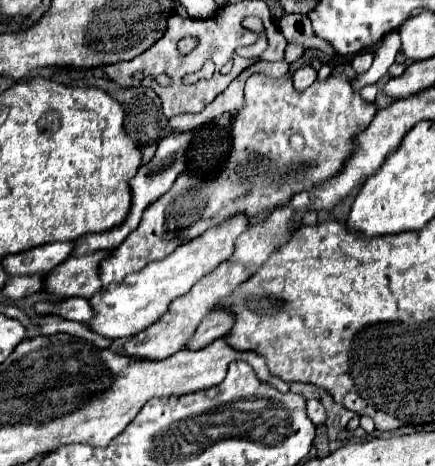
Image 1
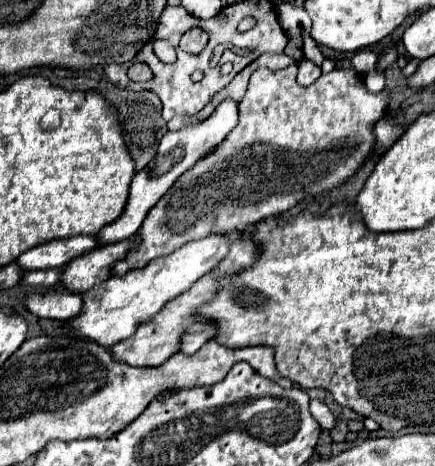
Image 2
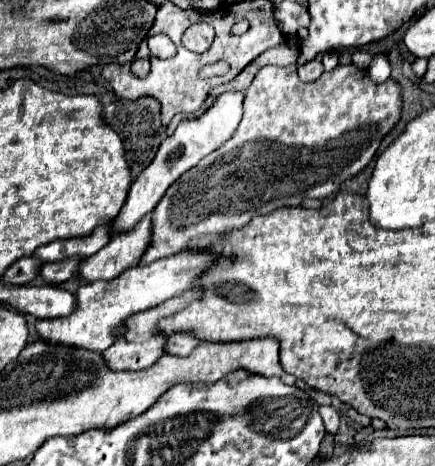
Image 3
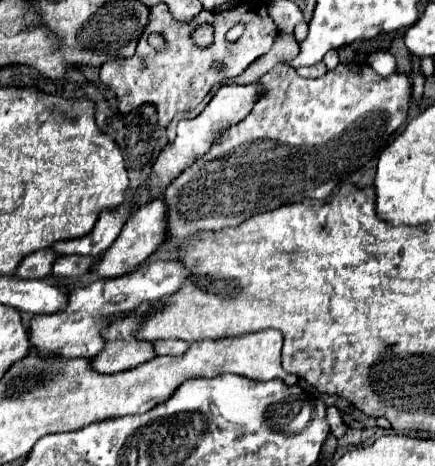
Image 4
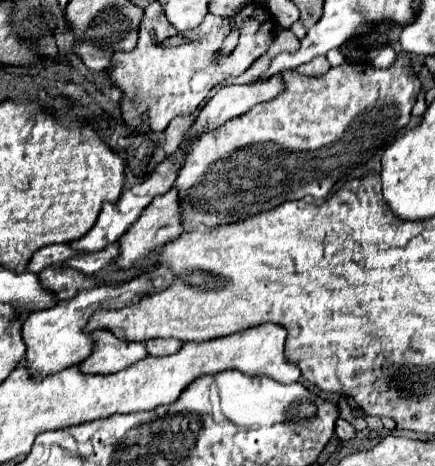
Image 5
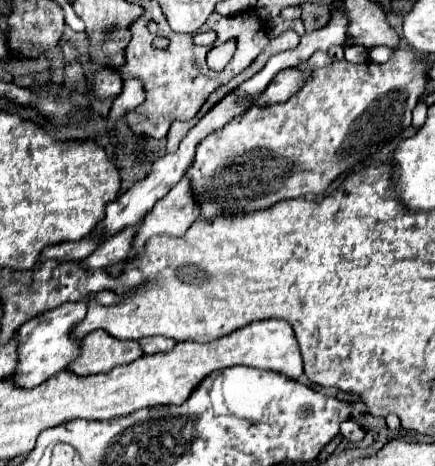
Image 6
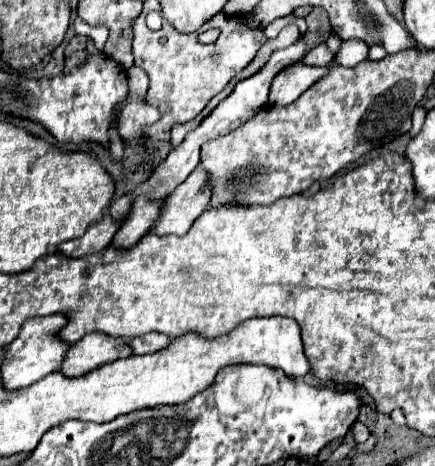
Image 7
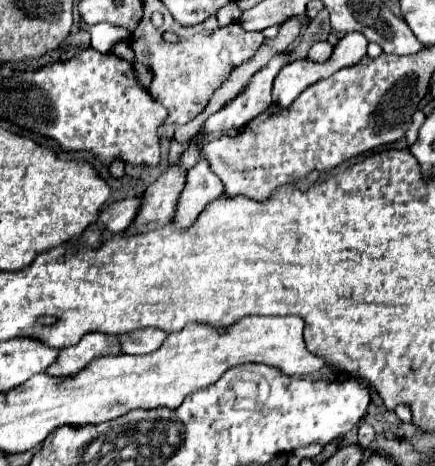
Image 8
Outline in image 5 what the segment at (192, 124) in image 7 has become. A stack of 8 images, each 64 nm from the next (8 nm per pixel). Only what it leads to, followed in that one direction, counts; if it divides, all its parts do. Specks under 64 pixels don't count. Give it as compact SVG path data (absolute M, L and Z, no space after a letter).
M194 112L190 118L178 116L178 118L174 118L174 120L168 124L168 128L166 128L166 132L164 132L164 134L166 134L166 142L164 142L166 154L174 154L174 152L178 150L182 138L184 138L184 132L190 128L190 124L194 122L196 116L198 116L198 112Z

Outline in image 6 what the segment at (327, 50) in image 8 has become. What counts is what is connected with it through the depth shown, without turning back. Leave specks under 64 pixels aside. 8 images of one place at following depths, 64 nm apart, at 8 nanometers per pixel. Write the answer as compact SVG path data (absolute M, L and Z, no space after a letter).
M314 52L304 64L300 64L298 68L300 70L318 70L318 68L324 68L324 66L328 66L328 64L332 64L332 58L328 56L328 52Z

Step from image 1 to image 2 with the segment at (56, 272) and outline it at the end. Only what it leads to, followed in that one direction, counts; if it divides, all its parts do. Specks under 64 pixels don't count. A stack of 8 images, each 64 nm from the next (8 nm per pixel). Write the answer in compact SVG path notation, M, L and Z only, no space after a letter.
M132 236L124 244L108 244L108 248L96 248L78 256L66 266L60 282L66 286L66 290L82 294L94 284L108 280L112 276L112 264L124 260L126 252L136 244L136 240L138 236Z

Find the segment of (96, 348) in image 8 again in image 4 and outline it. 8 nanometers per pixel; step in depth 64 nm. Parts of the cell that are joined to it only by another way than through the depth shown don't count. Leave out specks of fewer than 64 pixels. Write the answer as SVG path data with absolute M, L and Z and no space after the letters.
M136 312L132 318L114 320L108 324L108 328L104 328L104 348L94 358L90 358L92 368L104 374L116 374L154 358L156 354L152 342L134 338L142 320L144 314Z

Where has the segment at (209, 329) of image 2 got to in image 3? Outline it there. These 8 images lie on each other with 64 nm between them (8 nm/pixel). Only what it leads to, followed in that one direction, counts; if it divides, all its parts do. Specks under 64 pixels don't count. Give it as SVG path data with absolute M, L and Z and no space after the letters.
M174 334L168 338L168 354L188 356L198 346L198 340L188 334Z

